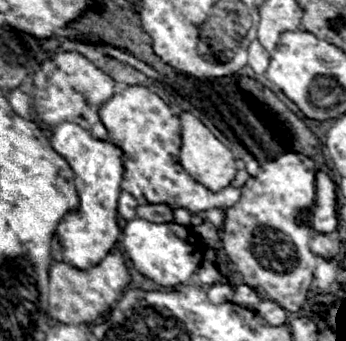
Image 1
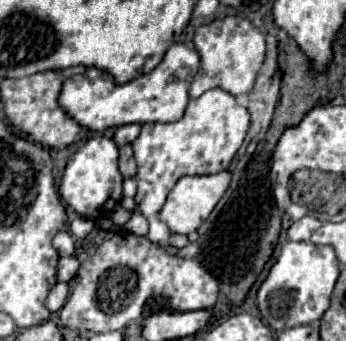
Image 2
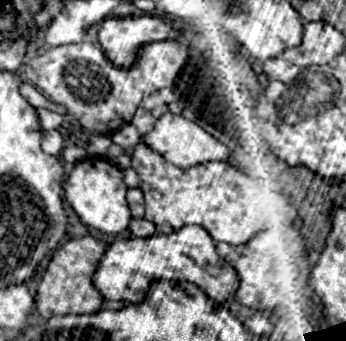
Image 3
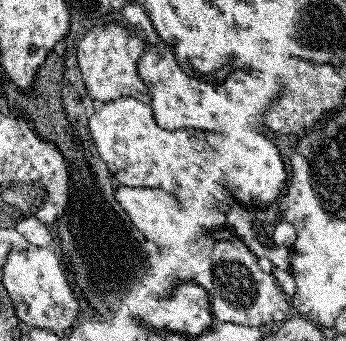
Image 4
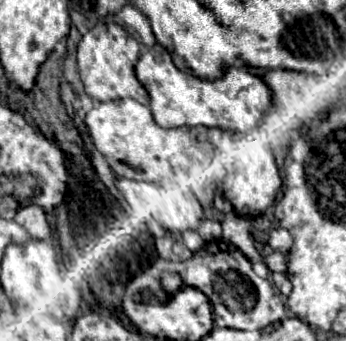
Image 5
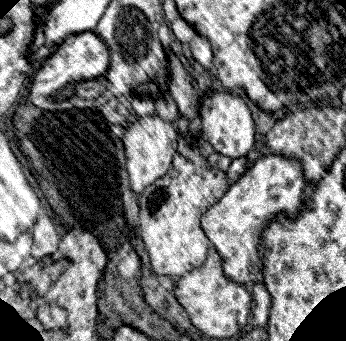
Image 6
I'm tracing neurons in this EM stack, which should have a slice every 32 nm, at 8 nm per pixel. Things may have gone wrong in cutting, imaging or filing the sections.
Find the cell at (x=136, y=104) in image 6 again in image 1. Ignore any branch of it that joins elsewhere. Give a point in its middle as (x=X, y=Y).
(x=142, y=125)

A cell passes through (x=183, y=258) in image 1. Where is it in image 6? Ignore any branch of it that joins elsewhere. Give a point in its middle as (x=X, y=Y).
(x=228, y=123)

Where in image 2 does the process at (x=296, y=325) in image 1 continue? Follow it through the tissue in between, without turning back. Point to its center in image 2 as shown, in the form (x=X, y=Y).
(x=45, y=336)

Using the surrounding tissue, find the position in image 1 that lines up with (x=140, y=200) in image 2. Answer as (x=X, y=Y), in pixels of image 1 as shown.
(x=194, y=208)

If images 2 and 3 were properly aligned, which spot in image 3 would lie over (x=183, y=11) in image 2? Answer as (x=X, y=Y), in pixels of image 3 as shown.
(x=234, y=327)

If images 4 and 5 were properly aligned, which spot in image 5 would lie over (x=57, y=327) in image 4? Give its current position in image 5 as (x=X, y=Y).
(x=63, y=318)

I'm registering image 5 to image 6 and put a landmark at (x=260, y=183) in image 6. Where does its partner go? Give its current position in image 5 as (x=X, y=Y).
(x=228, y=107)

